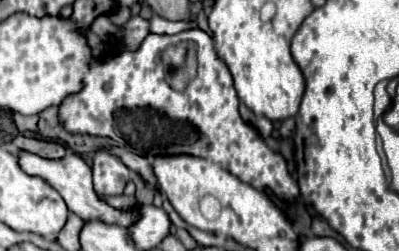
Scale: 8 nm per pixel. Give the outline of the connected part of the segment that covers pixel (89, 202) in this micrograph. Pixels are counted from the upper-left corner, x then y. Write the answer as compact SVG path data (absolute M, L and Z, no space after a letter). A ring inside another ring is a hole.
M18 151L16 153L18 157L18 163L22 167L22 171L26 171L28 175L34 175L34 177L40 177L44 179L50 187L54 187L62 199L66 201L68 209L72 213L76 213L78 217L82 217L84 221L90 221L90 219L100 219L104 223L116 223L120 227L128 227L134 219L136 219L136 213L122 213L122 211L116 211L112 207L108 207L104 201L100 201L96 197L96 191L92 189L92 171L90 167L84 163L84 159L76 153L68 153L66 157L62 159L44 159L40 155L34 155L34 153L28 153L28 151Z

